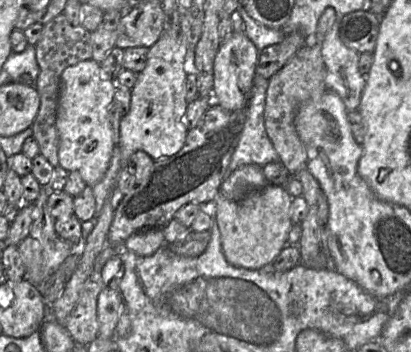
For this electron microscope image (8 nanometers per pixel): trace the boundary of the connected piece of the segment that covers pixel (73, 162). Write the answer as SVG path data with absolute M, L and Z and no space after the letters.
M93 59L67 67L61 74L56 117L59 166L68 172L79 172L90 187L104 177L116 146L108 114L115 89L115 82L105 76Z

